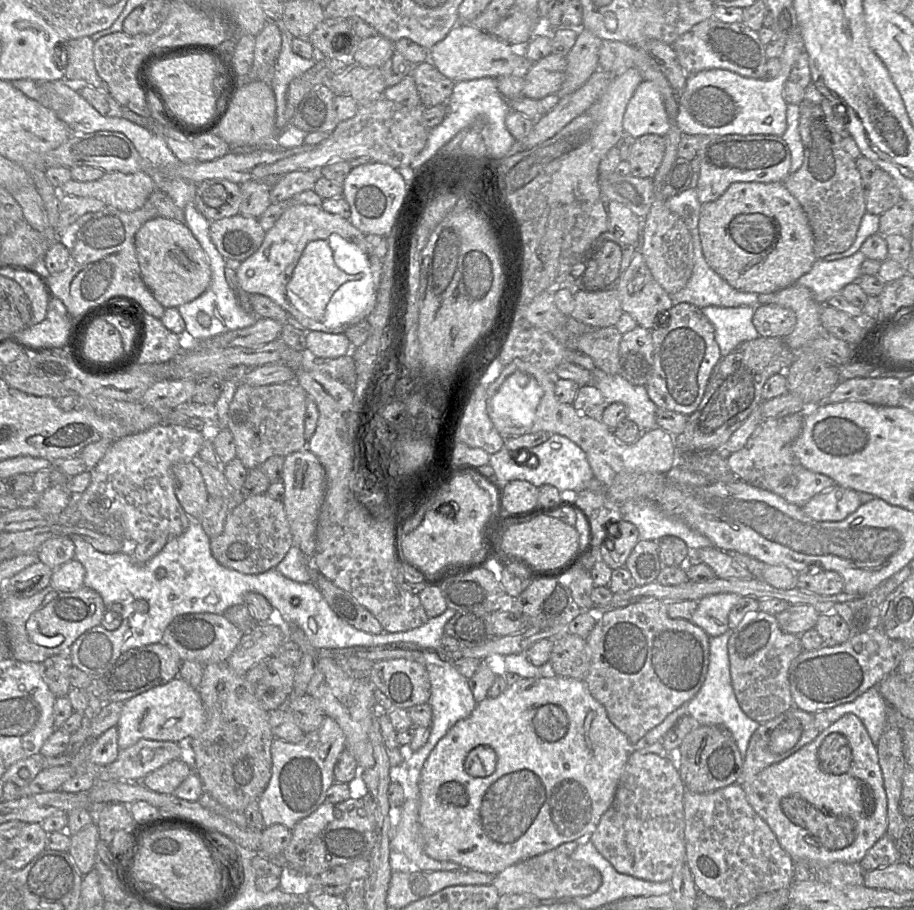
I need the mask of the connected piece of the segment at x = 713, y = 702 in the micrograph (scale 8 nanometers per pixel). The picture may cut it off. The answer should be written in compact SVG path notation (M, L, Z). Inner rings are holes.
M732 630L724 634L710 637L709 640L709 666L703 685L697 694L687 703L686 711L695 720L697 725L716 725L728 729L741 753L742 759L746 755L749 741L760 724L749 718L738 704L730 674L728 657L728 640Z

